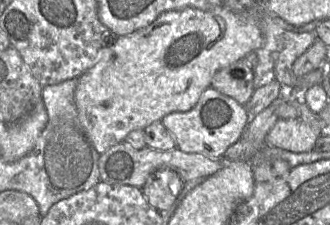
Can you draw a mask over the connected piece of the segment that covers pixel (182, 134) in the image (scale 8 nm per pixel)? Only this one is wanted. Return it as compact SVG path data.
M208 87L191 110L169 113L161 122L174 137L177 149L185 153L199 153L207 158L221 159L225 151L242 137L248 124L248 114L243 105Z

